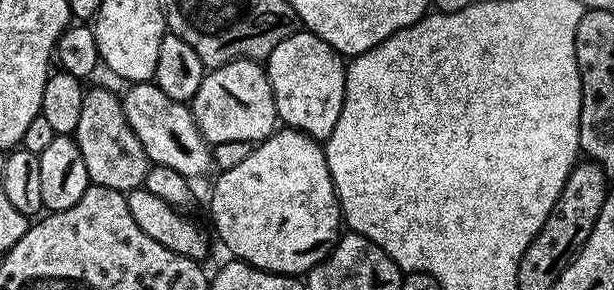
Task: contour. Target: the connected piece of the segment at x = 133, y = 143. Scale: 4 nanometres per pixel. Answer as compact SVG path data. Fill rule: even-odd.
M88 87L83 94L81 118L73 135L81 150L81 158L85 158L85 170L91 184L100 184L124 194L143 187L149 167L145 146L141 146L137 134L133 134L133 126L129 126L125 118L123 101L118 95L114 96L107 88Z

